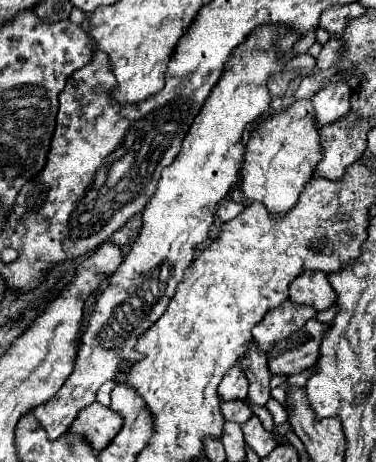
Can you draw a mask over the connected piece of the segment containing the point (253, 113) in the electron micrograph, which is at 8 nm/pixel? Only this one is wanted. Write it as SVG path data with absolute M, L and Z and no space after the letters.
M265 25L255 29L255 33L235 49L227 73L223 73L199 117L195 117L175 161L163 169L157 191L145 205L139 237L131 245L121 267L109 277L109 287L99 293L91 309L73 373L47 405L33 409L33 415L47 431L49 439L57 439L69 429L77 413L95 401L97 389L105 381L121 375L123 363L139 361L139 357L143 357L135 349L137 339L165 313L175 295L175 287L191 267L197 245L207 239L219 203L239 179L243 163L241 135L247 123L257 121L269 111L271 95L267 79L275 73L283 73L285 63L295 57L293 51L285 55L285 61L277 57L277 37L281 37L277 27Z

